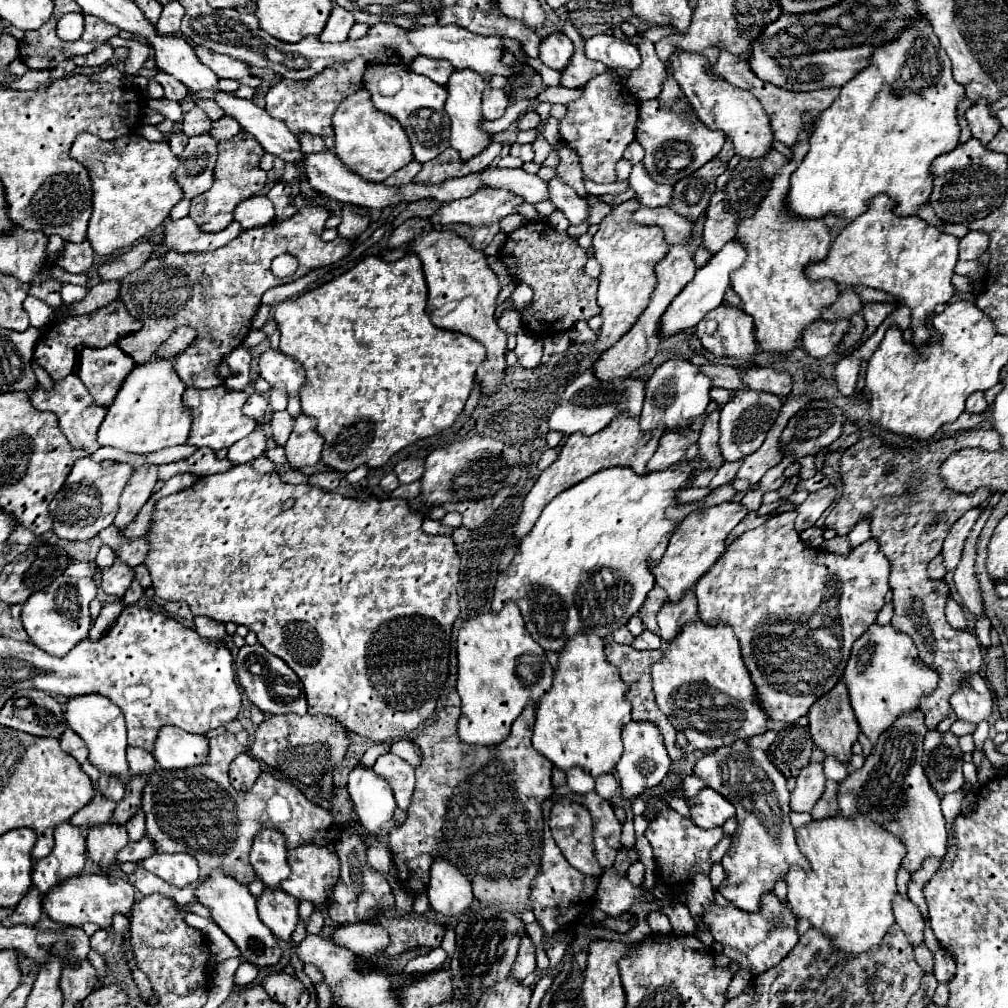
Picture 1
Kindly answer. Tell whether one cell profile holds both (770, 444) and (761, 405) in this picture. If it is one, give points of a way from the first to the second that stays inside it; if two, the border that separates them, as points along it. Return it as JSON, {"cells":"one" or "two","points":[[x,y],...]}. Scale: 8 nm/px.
{"cells":"two","points":[[742,460],[747,455],[757,452],[757,449],[765,442],[769,429],[777,420],[781,407],[784,405],[783,399]]}

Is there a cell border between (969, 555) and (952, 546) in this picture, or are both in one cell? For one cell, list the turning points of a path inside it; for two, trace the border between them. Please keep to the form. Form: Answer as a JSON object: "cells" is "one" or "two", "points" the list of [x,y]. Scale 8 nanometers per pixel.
{"cells":"two","points":[[953,571],[962,561],[965,543],[969,538],[973,525],[981,516],[982,507]]}

